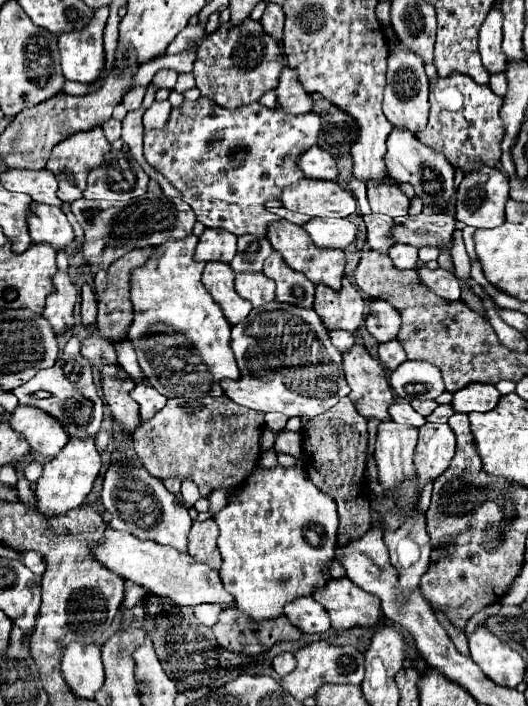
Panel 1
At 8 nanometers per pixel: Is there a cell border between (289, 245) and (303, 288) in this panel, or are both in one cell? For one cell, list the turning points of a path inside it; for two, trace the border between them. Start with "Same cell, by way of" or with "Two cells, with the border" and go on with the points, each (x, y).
Two cells, with the border (274, 250), (281, 254), (281, 257), (283, 257), (285, 263), (291, 269), (301, 272), (316, 286)

